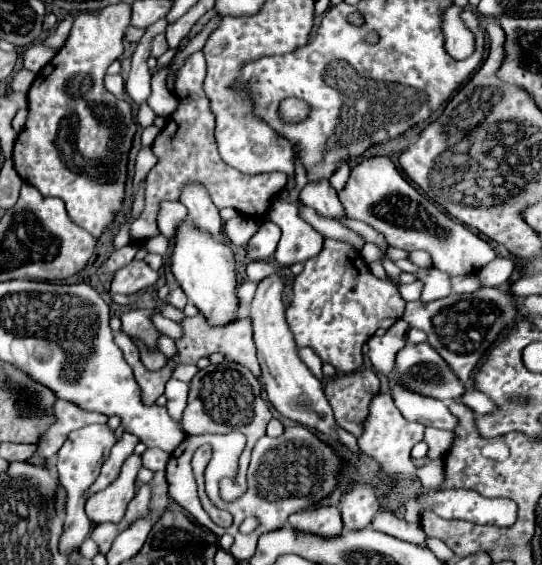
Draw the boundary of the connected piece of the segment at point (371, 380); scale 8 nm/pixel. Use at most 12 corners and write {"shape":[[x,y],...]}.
{"shape":[[373,369],[329,379],[337,425],[361,437],[379,389]]}

